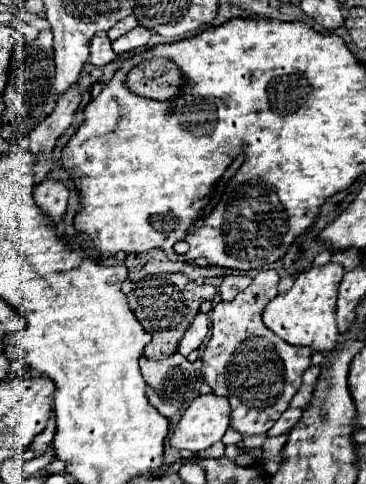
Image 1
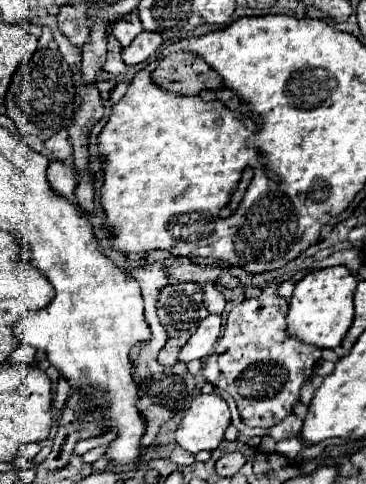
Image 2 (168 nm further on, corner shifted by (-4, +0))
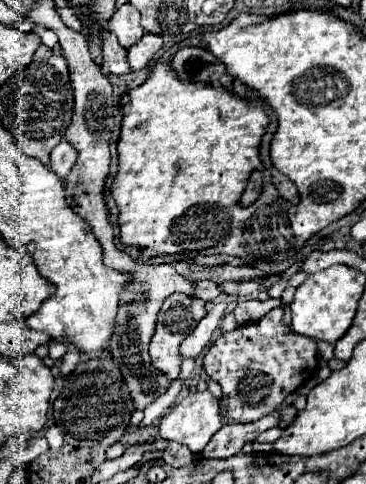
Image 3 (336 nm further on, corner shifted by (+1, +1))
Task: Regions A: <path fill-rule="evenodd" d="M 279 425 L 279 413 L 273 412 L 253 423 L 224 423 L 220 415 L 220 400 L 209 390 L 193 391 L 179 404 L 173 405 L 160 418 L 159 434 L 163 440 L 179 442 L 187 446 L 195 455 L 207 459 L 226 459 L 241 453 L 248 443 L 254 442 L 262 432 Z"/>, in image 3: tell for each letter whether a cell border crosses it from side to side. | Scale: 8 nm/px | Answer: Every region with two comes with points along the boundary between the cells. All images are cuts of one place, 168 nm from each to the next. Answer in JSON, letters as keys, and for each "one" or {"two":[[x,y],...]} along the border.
{"A":{"two":[[223,422],[210,438],[199,454]]}}

